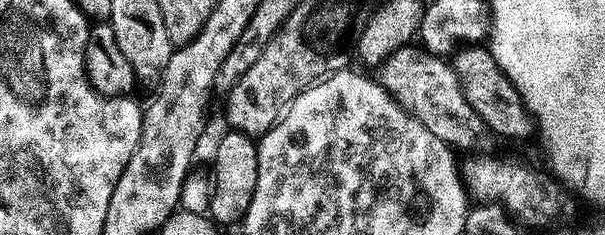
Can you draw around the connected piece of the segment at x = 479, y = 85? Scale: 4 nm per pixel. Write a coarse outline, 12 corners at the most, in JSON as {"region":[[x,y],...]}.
{"region":[[464,44],[451,59],[485,127],[534,134],[532,111],[491,50]]}

